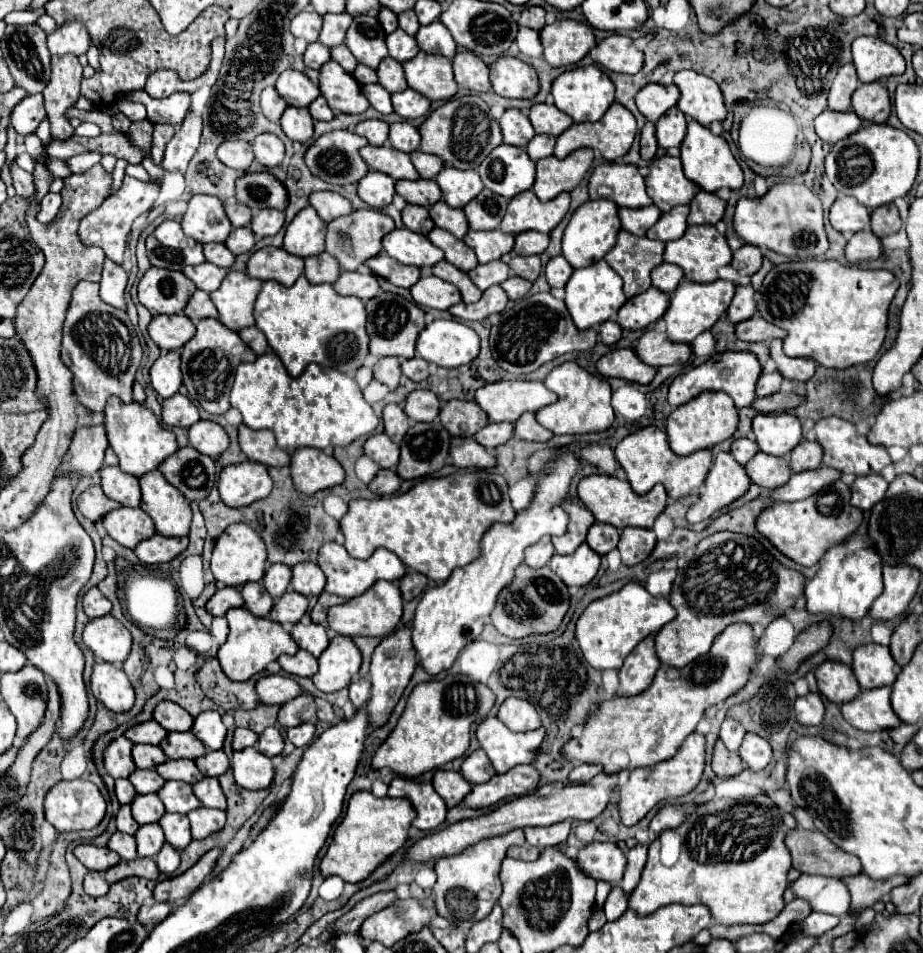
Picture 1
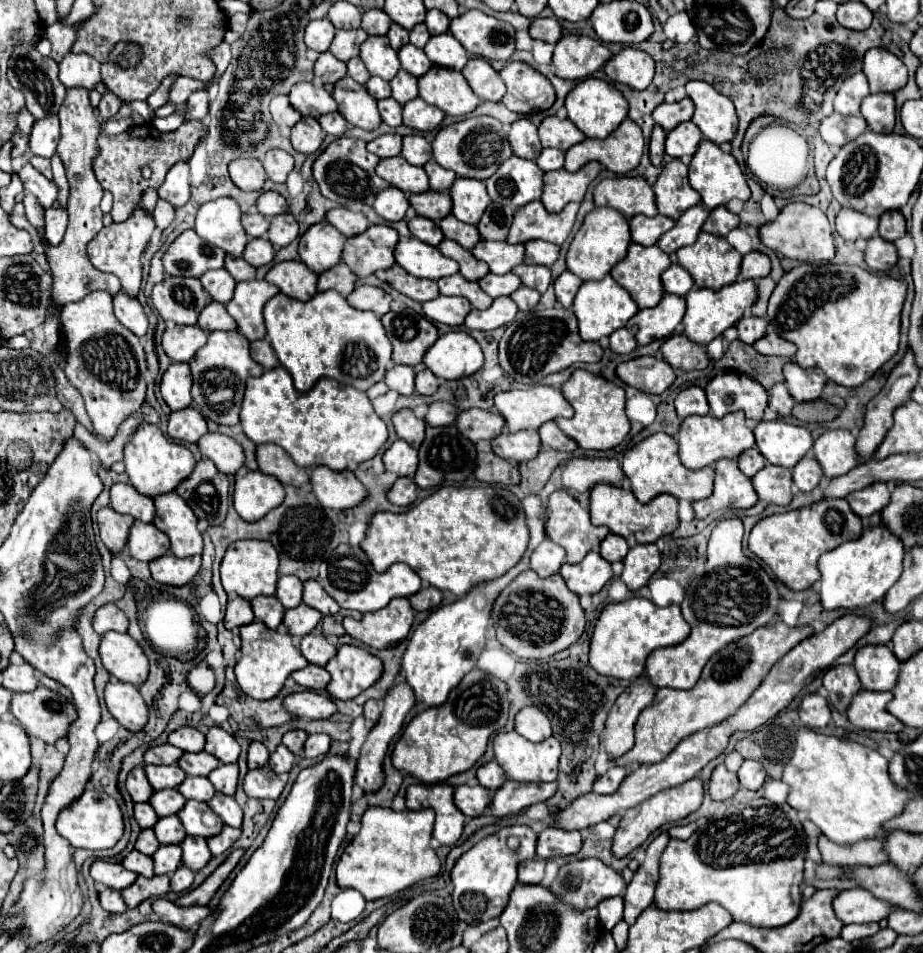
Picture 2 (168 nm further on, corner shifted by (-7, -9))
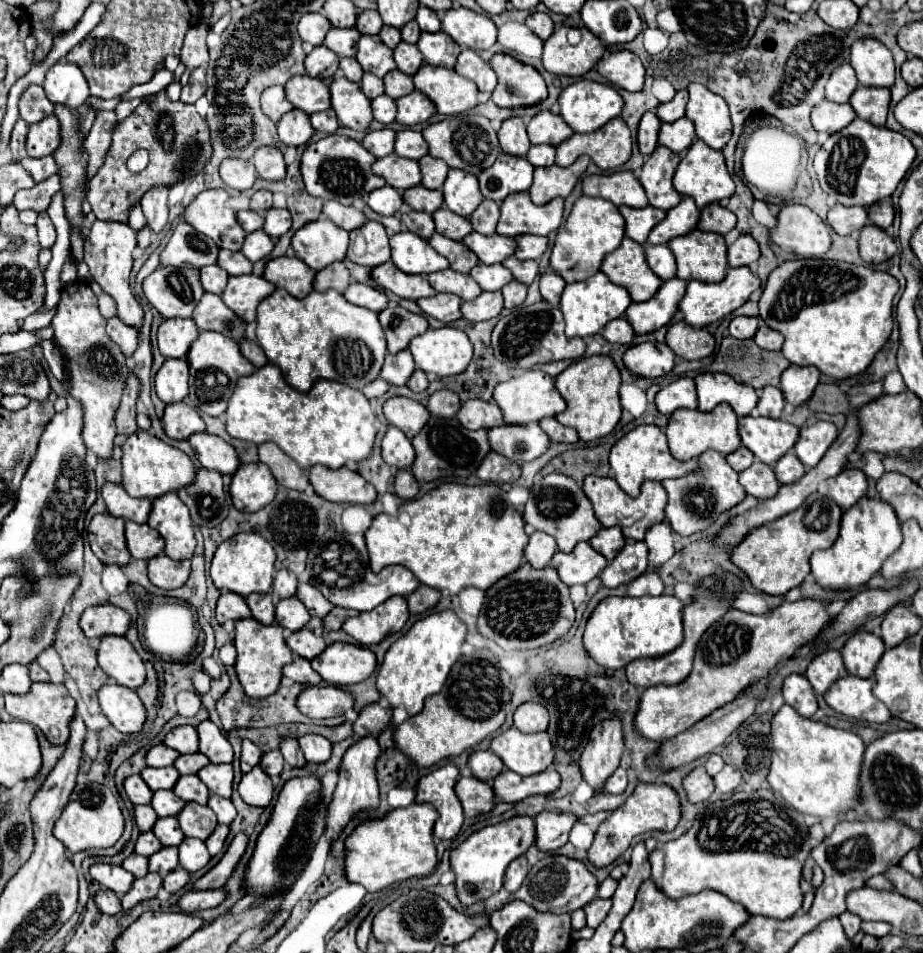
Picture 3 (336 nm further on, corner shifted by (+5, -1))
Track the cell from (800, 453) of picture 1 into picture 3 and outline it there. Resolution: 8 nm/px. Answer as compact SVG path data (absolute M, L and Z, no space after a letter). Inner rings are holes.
M786 453L782 459L778 459L774 473L780 483L794 483L806 473L806 467L800 463L800 459L794 453Z

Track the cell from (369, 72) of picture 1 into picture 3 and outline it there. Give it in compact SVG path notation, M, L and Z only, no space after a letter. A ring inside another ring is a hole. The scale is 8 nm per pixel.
M364 73L362 81L360 81L360 87L362 87L362 91L366 93L368 99L376 99L378 95L384 93L384 83L374 73Z

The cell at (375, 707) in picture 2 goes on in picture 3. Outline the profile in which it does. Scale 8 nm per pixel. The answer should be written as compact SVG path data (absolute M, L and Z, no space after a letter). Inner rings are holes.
M372 703L362 709L358 719L354 721L354 733L358 737L380 737L380 733L390 725L392 711L380 707L378 703Z

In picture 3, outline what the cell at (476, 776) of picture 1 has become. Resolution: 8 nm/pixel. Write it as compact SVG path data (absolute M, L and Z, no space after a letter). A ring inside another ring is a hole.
M474 751L468 757L468 765L472 769L472 775L482 779L482 781L490 781L496 775L500 775L504 771L504 763L498 755L494 755L492 751Z

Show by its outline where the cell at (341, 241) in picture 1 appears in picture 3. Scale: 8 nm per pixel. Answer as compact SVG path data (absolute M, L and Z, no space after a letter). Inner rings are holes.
M368 221L362 229L354 229L350 233L348 259L364 267L378 267L390 261L390 245L384 225L378 221Z

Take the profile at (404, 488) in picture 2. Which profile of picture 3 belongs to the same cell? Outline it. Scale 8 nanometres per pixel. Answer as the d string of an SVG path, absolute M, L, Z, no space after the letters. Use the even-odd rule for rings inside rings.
M398 471L396 477L394 477L394 491L398 497L402 499L414 499L416 493L418 493L420 485L418 481L414 479L412 471Z

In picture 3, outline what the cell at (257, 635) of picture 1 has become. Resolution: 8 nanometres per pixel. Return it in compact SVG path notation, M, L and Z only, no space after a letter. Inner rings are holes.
M240 619L236 623L236 639L234 639L234 647L238 651L236 673L246 695L262 699L278 691L282 679L282 667L290 663L294 657L294 653L284 641L282 631L284 629L280 625L262 625L256 619Z

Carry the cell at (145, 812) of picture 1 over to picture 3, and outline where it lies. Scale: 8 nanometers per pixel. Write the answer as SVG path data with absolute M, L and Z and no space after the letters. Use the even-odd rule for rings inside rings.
M176 817L158 819L158 823L154 825L154 831L152 833L160 839L160 843L164 847L178 847L184 841L184 833L182 833Z

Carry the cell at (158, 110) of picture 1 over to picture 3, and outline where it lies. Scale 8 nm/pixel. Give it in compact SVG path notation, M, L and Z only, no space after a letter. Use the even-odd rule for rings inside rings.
M196 67L190 73L188 83L182 87L180 101L184 101L184 103L196 103L204 95L204 83L202 81L206 81L206 67Z

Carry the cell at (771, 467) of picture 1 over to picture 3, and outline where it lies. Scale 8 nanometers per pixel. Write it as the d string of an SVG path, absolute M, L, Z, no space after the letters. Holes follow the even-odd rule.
M754 461L746 471L742 471L738 481L746 489L746 493L756 499L770 499L778 493L776 475L772 467L762 461Z

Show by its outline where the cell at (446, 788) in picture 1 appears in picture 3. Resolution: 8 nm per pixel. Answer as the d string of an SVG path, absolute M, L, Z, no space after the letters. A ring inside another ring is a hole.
M462 777L456 783L456 795L462 801L466 817L490 813L496 805L496 795L492 791L492 785L476 777Z

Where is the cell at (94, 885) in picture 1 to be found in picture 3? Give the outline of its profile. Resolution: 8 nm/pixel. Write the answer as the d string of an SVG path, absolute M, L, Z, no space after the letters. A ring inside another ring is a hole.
M106 891L106 893L98 893L96 895L96 905L100 911L104 913L120 913L122 911L122 905L120 905L120 897L112 891Z

